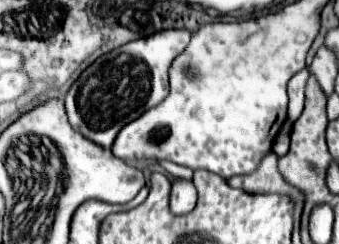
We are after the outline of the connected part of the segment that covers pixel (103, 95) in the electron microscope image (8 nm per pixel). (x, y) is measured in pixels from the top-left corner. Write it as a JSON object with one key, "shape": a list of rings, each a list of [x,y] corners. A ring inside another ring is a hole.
{"shape":[[[186,29],[156,31],[154,35],[124,43],[122,47],[98,57],[88,65],[66,95],[66,113],[70,125],[84,137],[102,147],[112,147],[118,131],[140,117],[146,109],[156,107],[168,95],[168,67],[172,59],[186,49],[192,33]]]}

